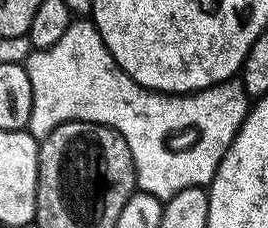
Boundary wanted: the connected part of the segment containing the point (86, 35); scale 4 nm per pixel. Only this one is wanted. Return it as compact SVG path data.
M74 20L58 43L46 50L33 50L30 55L29 62L24 63L27 76L31 76L33 97L33 111L27 127L29 133L43 140L64 122L93 122L97 126L110 126L116 134L123 136L131 152L138 187L162 200L171 199L192 186L208 187L251 109L245 85L236 77L191 94L162 94L159 90L140 86L113 59L103 36L89 20Z

